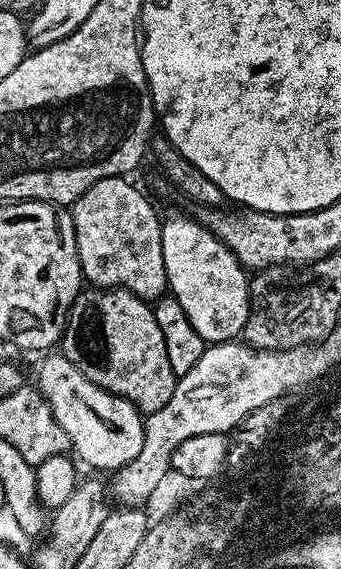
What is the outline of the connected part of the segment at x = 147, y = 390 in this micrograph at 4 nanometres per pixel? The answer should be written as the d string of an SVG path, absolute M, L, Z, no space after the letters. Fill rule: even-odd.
M89 288L80 300L74 302L63 335L65 357L81 369L87 380L132 402L145 416L159 412L159 408L171 400L171 392L178 380L178 375L171 368L167 344L153 311L154 307L146 299L137 298L129 290Z

